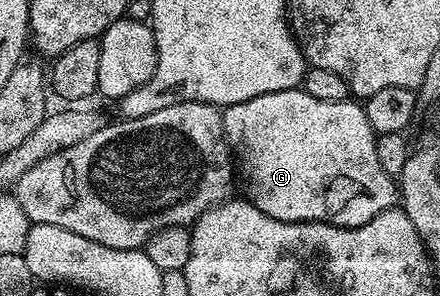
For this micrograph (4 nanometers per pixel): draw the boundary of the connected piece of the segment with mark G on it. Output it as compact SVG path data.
M302 89L295 91L275 91L254 97L245 103L235 103L223 108L224 136L228 139L228 145L234 160L235 170L238 172L238 179L244 182L243 194L248 202L253 203L266 217L274 217L274 221L286 221L287 223L329 223L335 227L357 227L366 225L378 213L389 211L398 203L398 183L393 176L382 169L378 161L378 149L376 148L376 132L372 130L370 121L366 121L366 113L363 106L356 101L318 101L318 97L310 97Z

